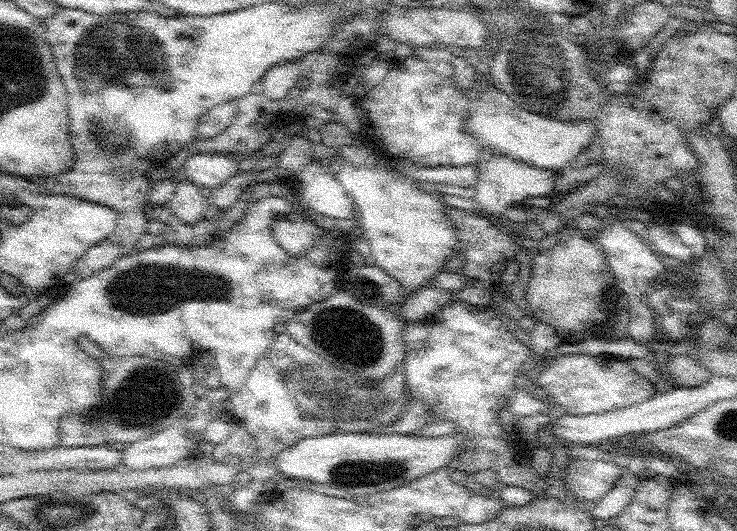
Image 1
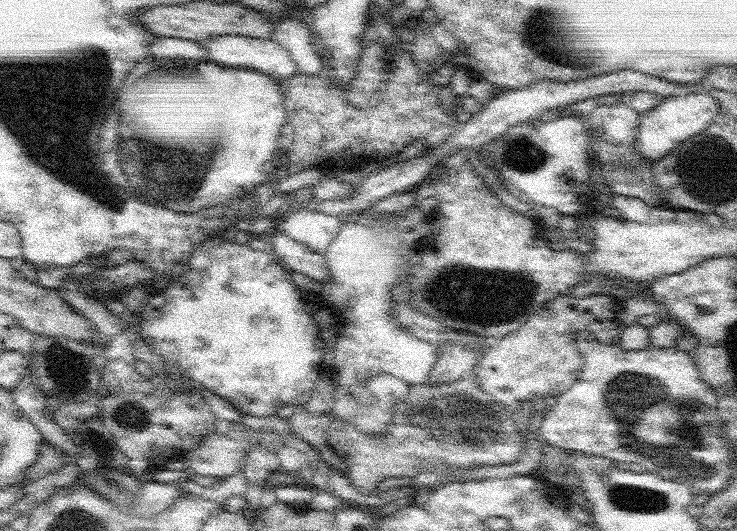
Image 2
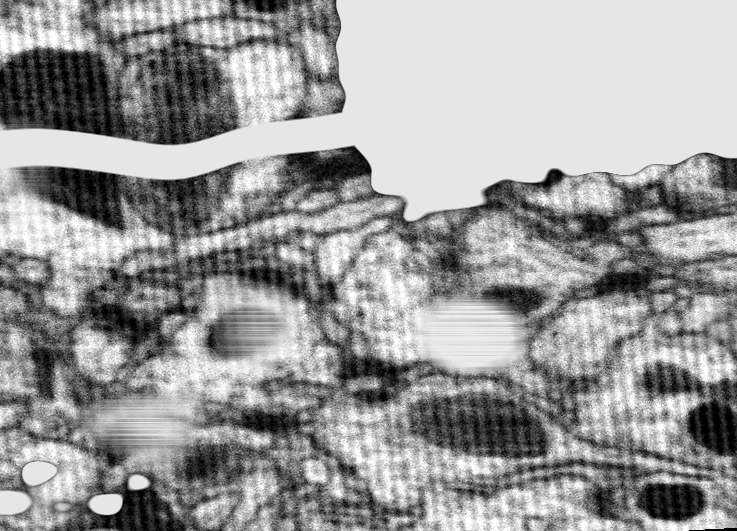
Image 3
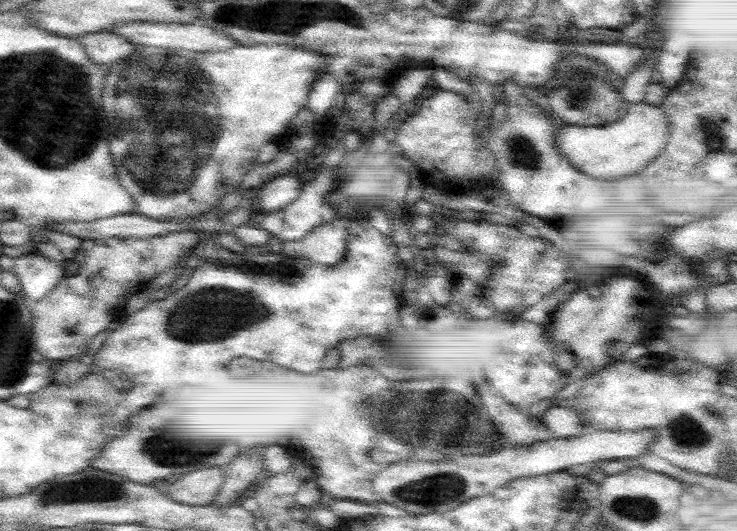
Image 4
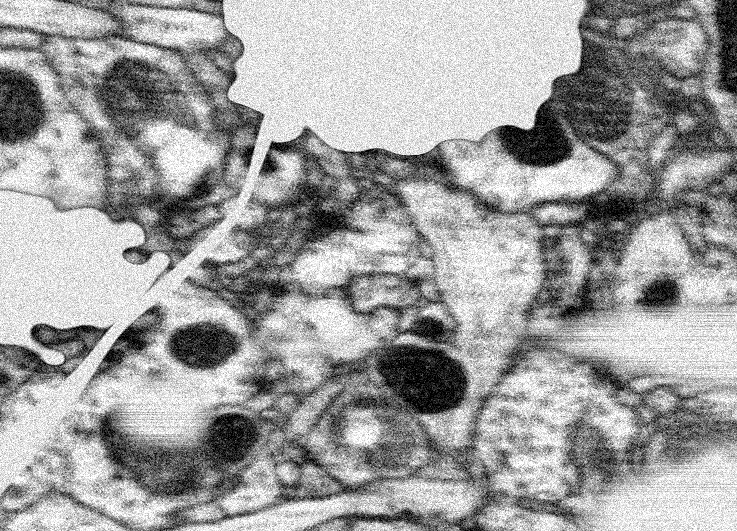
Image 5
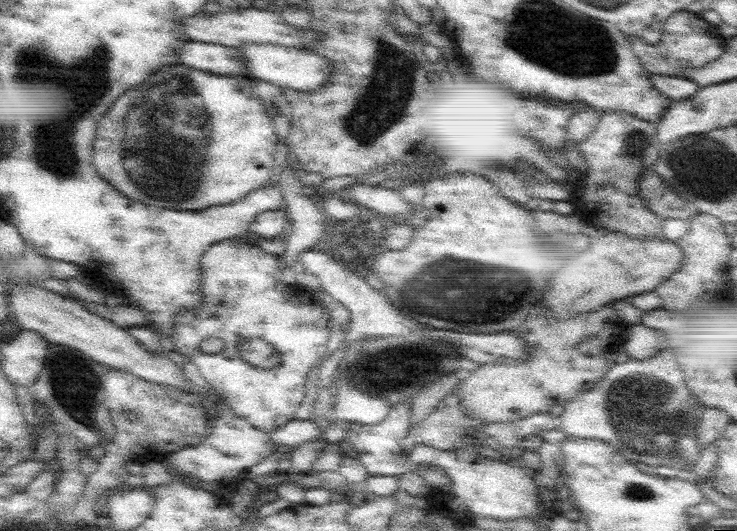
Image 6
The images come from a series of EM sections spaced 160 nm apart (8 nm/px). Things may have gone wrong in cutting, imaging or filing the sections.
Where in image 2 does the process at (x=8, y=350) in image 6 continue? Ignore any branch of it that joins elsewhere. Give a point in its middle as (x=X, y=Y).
(x=6, y=370)

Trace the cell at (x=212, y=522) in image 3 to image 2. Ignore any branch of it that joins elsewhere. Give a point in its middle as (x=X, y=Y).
(x=156, y=497)

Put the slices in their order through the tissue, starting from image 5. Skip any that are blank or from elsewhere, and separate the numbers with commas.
5, 1, 4, 3, 2, 6

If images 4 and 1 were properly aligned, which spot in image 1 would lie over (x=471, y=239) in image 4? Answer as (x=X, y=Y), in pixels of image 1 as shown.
(x=424, y=219)

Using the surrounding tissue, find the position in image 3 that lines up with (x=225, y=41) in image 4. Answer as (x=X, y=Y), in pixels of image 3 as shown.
(x=231, y=29)

